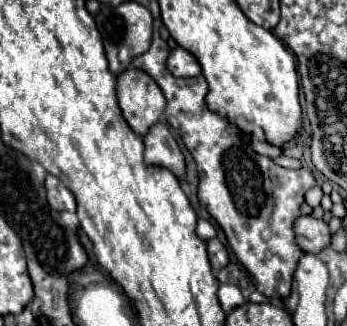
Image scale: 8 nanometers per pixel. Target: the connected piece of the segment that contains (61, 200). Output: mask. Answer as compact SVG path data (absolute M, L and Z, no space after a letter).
M47 174L45 190L47 190L49 206L53 206L55 210L59 210L59 212L63 212L63 210L73 212L75 210L75 196L71 194L71 190L67 186L63 186L63 182L57 176Z

